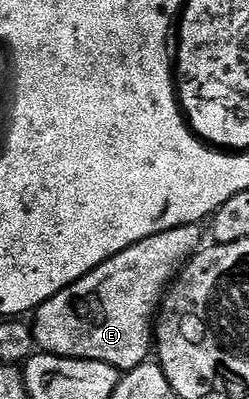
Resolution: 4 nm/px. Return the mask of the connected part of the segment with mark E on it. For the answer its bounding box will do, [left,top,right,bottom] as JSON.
[32,223,202,373]

